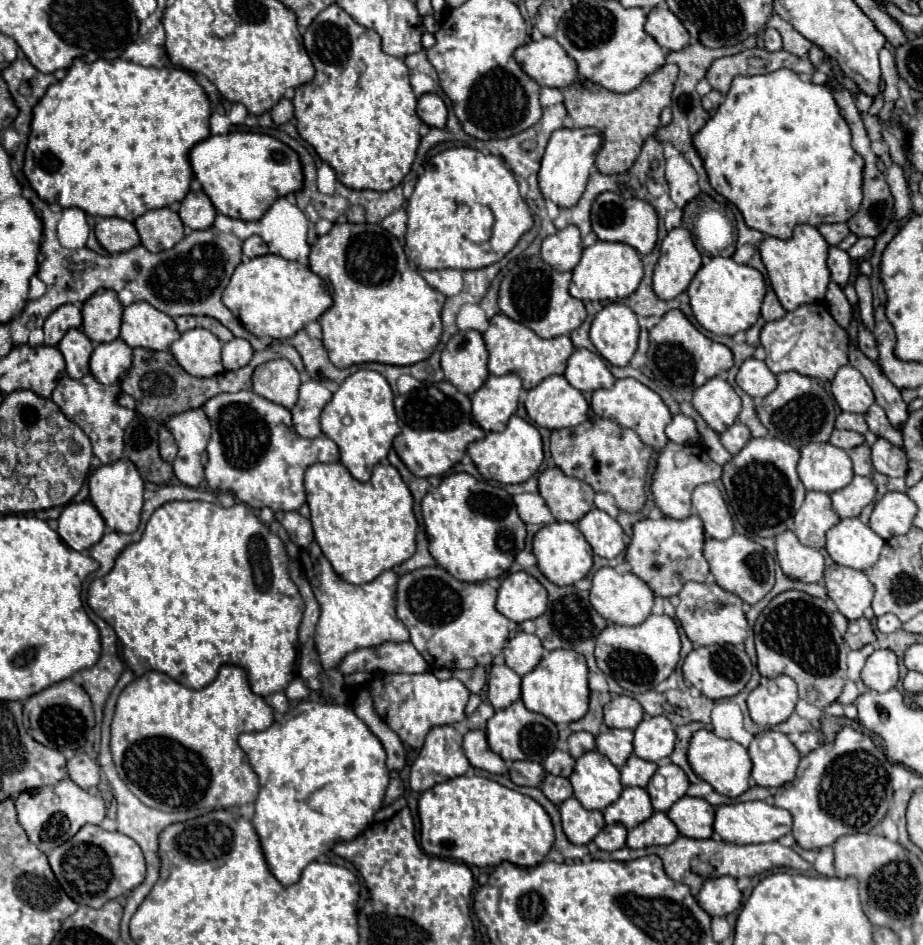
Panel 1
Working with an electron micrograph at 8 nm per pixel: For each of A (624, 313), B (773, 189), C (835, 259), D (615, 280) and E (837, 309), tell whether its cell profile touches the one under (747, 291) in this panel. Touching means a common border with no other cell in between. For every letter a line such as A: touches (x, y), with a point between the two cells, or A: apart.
A: apart
B: apart
C: apart
D: apart
E: apart

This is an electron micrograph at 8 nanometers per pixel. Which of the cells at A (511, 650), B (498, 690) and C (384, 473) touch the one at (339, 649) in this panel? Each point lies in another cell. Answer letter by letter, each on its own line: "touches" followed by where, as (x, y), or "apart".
A: apart
B: apart
C: touches (339, 575)

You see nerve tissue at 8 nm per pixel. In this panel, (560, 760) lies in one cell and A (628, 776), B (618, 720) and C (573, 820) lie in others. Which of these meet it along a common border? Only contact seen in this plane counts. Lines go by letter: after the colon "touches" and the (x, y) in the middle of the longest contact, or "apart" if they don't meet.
A: apart
B: apart
C: apart

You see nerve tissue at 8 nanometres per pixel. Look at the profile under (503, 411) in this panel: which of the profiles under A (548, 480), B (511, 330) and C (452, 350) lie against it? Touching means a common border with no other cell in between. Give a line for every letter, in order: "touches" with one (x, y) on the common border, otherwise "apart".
A: apart
B: touches (510, 373)
C: touches (480, 385)

